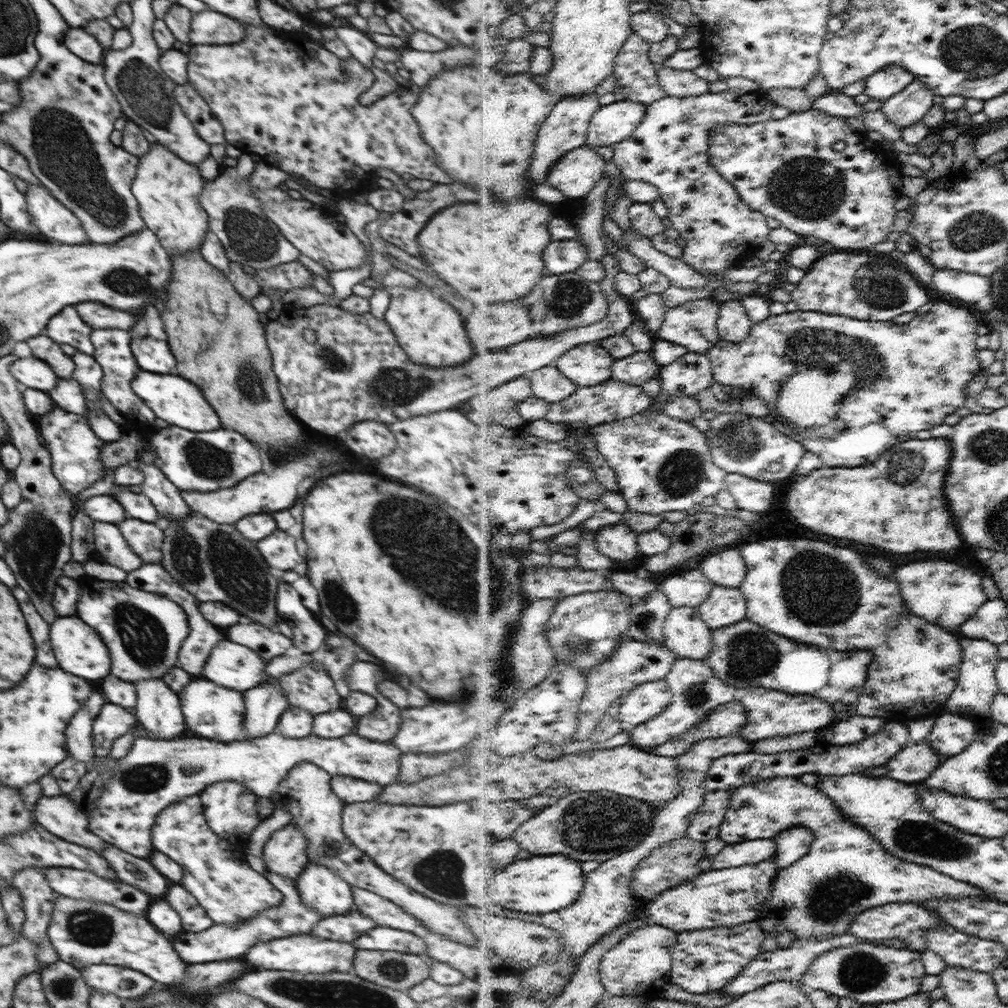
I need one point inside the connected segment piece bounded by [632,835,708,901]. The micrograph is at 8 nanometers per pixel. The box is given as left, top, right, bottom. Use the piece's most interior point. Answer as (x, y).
(679, 861)

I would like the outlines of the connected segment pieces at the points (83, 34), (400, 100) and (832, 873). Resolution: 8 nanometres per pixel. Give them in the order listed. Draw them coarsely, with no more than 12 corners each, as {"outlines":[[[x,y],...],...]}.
{"outlines":[[[69,27],[65,45],[86,62],[100,65],[106,50],[82,27]],[[272,27],[193,45],[227,144],[346,200],[448,184],[401,87]],[[782,775],[737,788],[729,844],[816,833],[779,873],[768,935],[848,933],[894,902],[991,898],[885,850],[829,794]]]}

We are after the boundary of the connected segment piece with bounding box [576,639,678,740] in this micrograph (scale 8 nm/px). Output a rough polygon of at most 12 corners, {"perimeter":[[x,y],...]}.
{"perimeter":[[625,640],[589,671],[576,737],[589,740],[616,702],[668,678],[664,642]]}

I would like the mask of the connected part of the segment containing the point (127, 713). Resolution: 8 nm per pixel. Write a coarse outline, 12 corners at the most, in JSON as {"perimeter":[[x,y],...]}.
{"perimeter":[[104,703],[92,727],[95,756],[106,757],[114,740],[131,732],[131,710]]}

